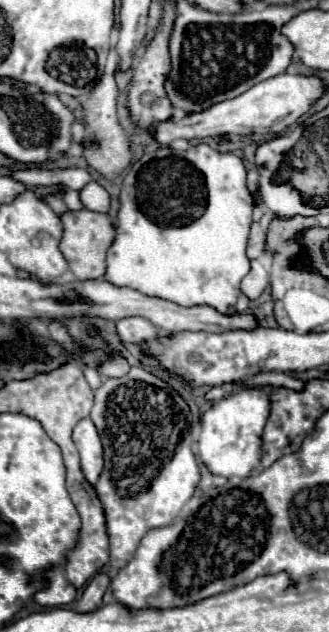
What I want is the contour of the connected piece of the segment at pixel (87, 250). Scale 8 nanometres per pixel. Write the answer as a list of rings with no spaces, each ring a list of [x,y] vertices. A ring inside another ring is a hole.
[[[88,209],[82,211],[70,211],[62,215],[64,223],[64,237],[60,241],[60,251],[70,263],[70,275],[78,281],[90,281],[90,279],[100,279],[106,273],[106,253],[110,245],[114,243],[116,229],[108,215],[104,213],[94,213]]]

